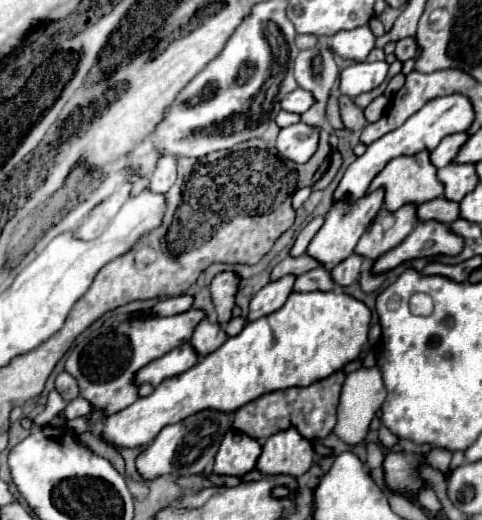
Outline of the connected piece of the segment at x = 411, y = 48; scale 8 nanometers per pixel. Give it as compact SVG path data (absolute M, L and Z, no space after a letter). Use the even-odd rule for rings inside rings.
M406 37L406 39L400 39L400 41L398 41L394 53L396 53L396 57L398 57L400 61L408 61L408 59L416 57L416 49L418 49L416 39L414 39L414 37Z

